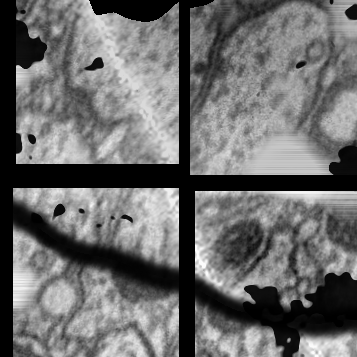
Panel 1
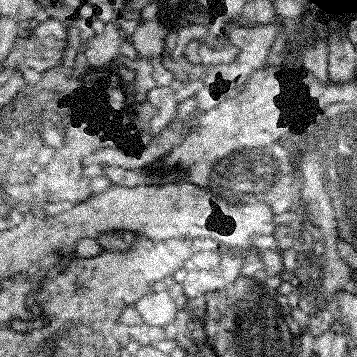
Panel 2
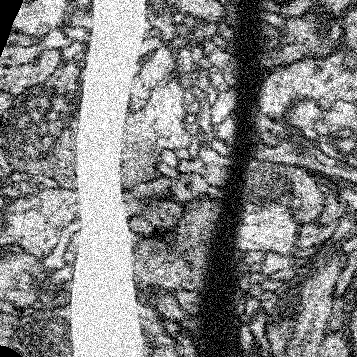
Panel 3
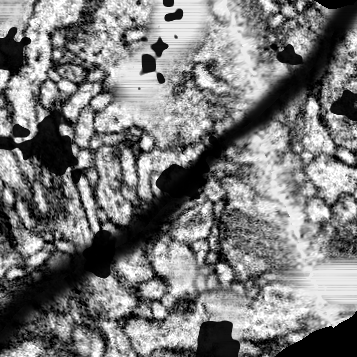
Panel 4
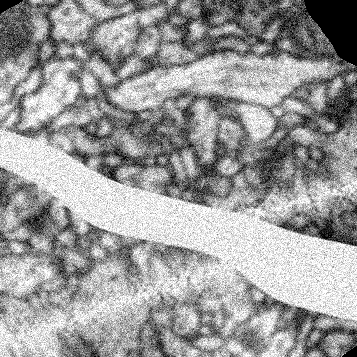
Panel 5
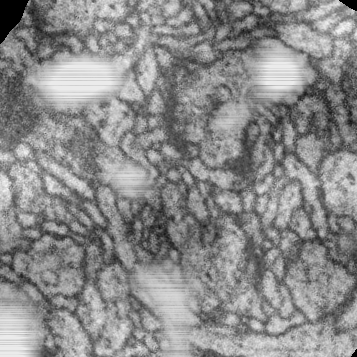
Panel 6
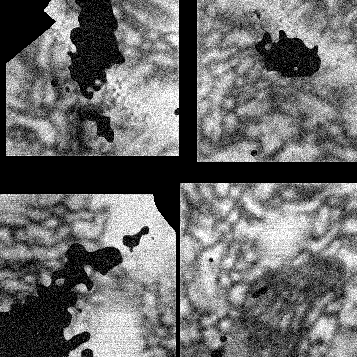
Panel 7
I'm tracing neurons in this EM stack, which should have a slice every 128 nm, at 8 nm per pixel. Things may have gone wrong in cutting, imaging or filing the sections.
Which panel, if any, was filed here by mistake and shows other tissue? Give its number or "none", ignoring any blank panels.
1

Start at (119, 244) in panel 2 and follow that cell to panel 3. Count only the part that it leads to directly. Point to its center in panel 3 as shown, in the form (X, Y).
(162, 215)

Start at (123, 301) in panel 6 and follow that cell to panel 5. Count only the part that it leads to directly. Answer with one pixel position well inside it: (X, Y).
(116, 39)

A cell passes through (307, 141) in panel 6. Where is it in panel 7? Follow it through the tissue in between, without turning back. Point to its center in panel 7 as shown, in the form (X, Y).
(13, 220)

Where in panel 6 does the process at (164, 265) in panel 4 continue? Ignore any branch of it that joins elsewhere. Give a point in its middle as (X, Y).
(318, 285)

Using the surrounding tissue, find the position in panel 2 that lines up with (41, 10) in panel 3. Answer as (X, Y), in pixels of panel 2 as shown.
(3, 28)

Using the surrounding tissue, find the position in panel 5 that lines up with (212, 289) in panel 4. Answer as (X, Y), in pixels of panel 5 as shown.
(3, 240)

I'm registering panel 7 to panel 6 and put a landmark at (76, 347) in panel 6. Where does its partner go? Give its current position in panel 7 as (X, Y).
(354, 121)

